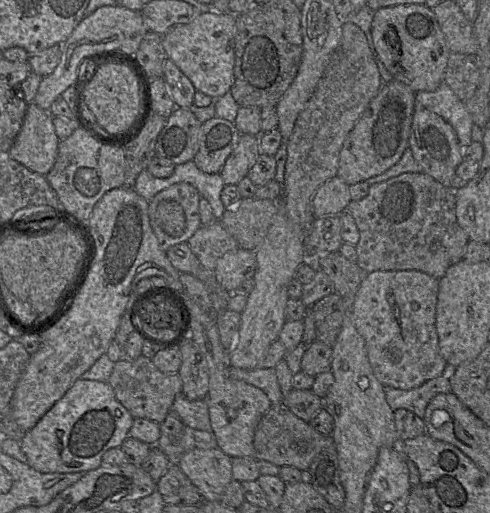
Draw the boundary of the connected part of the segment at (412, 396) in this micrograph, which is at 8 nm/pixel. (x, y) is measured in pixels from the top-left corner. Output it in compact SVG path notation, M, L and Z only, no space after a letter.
M447 364L441 375L409 390L385 387L387 403L394 412L405 409L423 419L427 406L436 395L451 393L450 378L455 370L455 366Z

